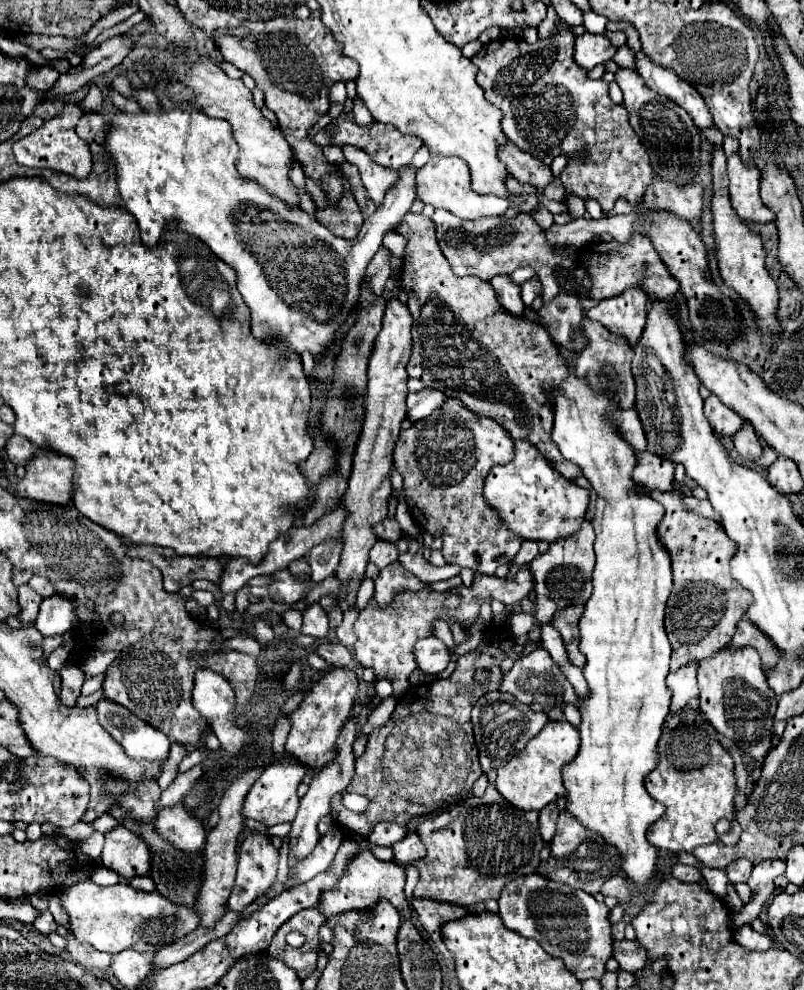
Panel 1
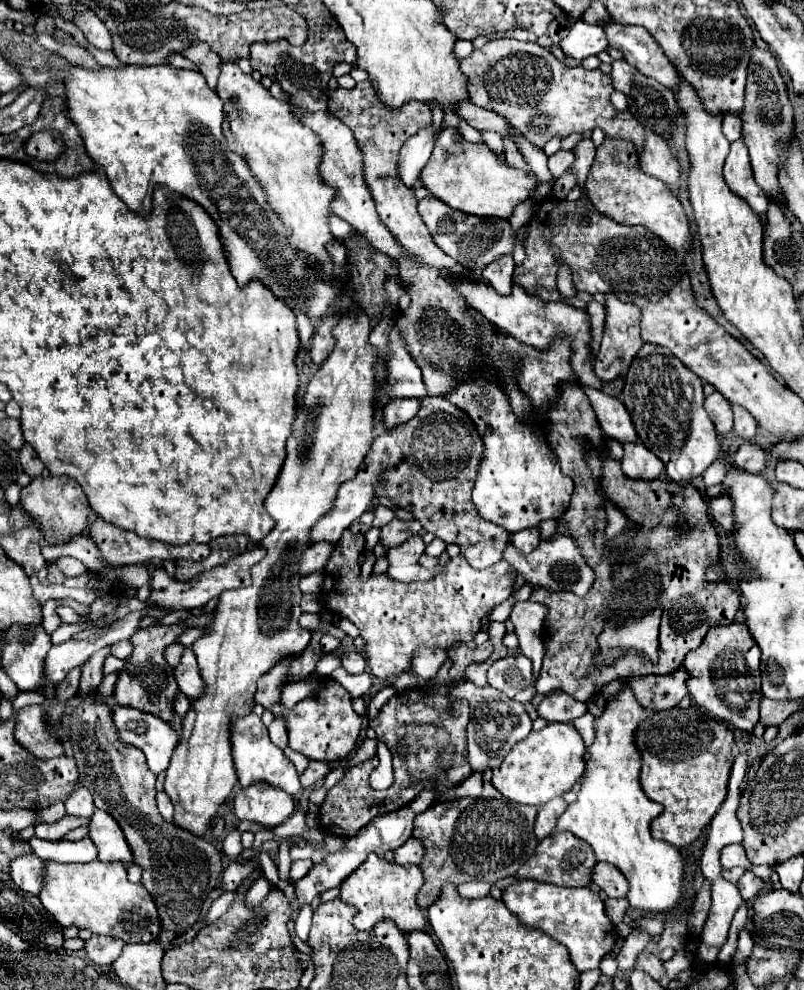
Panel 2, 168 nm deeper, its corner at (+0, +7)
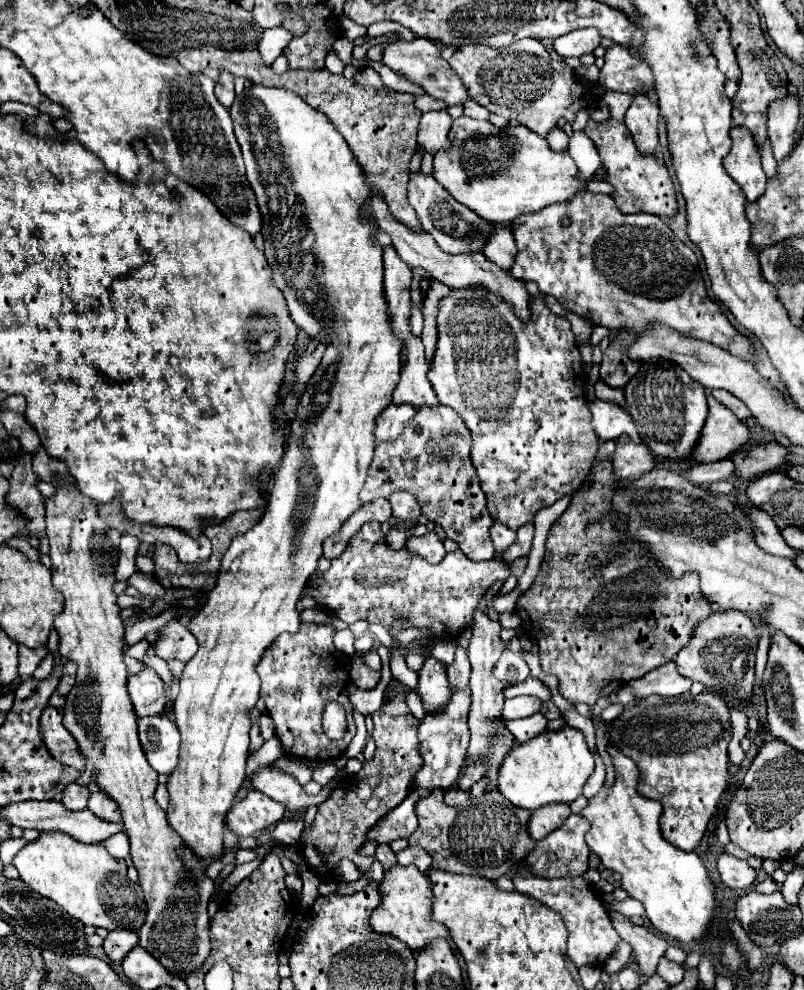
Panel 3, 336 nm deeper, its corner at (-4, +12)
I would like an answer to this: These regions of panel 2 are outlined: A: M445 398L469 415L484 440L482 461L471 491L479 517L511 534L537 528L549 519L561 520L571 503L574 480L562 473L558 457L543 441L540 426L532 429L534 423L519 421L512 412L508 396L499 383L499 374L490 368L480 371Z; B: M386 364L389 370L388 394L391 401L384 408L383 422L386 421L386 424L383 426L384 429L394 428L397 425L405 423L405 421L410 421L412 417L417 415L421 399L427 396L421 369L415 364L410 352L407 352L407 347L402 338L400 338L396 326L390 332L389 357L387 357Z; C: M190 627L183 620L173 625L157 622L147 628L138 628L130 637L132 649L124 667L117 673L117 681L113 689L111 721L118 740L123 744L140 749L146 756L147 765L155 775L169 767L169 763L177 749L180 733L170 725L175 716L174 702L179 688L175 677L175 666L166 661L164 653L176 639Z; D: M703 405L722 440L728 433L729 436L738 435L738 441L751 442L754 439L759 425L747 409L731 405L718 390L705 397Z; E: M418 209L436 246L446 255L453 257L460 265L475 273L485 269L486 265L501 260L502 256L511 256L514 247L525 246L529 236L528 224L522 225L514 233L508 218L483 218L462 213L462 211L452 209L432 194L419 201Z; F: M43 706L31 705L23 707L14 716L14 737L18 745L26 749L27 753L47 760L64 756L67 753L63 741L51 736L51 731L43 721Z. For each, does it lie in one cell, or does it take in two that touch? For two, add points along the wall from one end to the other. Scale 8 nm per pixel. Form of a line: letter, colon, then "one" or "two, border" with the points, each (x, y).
A: one
B: two, border (391, 399), (396, 396), (414, 396), (420, 400)
C: two, border (112, 702), (134, 706), (169, 722)
D: two, border (731, 405), (732, 420), (732, 434)
E: one
F: one

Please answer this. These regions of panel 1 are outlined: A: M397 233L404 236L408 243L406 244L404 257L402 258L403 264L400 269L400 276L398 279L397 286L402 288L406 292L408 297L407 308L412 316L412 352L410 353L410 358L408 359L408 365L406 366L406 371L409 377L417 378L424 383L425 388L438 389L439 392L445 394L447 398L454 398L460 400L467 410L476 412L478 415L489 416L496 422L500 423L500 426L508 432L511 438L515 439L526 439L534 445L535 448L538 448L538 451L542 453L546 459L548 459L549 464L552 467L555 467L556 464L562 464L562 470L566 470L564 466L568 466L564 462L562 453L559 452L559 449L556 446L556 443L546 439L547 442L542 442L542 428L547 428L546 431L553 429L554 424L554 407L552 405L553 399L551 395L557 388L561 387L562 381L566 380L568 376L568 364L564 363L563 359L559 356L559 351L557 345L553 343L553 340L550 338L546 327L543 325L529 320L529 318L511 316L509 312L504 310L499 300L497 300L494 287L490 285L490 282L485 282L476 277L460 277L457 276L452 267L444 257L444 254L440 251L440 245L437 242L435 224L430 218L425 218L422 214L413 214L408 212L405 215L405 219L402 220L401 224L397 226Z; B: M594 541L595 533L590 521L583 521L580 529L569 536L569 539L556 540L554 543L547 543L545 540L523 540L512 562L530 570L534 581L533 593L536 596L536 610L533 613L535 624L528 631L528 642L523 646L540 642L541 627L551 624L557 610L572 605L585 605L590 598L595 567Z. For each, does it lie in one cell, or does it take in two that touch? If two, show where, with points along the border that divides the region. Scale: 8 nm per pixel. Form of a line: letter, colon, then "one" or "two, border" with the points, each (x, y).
A: one
B: two, border (550, 543), (547, 549), (527, 566)

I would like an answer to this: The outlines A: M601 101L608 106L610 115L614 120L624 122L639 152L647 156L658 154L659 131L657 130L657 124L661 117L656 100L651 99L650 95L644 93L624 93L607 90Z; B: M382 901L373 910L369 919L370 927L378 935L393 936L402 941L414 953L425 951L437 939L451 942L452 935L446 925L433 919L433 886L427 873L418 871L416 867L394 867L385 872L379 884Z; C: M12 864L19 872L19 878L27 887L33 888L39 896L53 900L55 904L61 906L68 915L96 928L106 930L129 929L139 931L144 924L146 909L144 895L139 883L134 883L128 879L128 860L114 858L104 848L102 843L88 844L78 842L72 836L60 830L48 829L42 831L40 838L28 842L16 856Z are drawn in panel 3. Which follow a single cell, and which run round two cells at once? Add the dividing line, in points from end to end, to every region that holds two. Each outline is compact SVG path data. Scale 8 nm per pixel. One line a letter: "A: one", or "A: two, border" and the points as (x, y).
A: two, border (631, 93), (632, 97), (624, 110), (623, 121)
B: one
C: one

